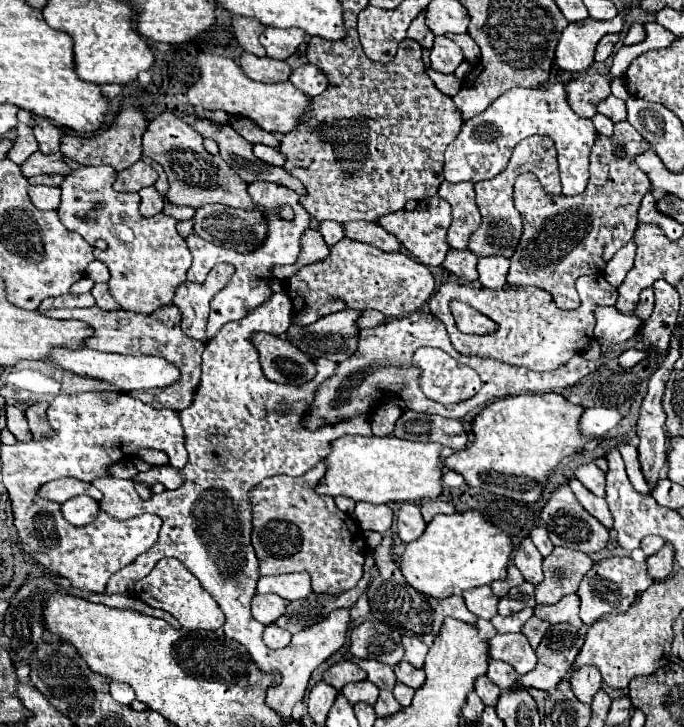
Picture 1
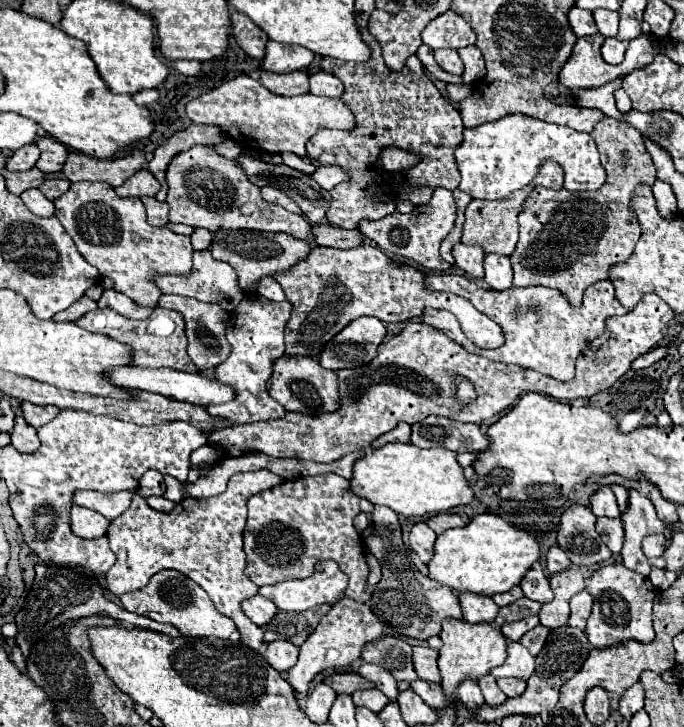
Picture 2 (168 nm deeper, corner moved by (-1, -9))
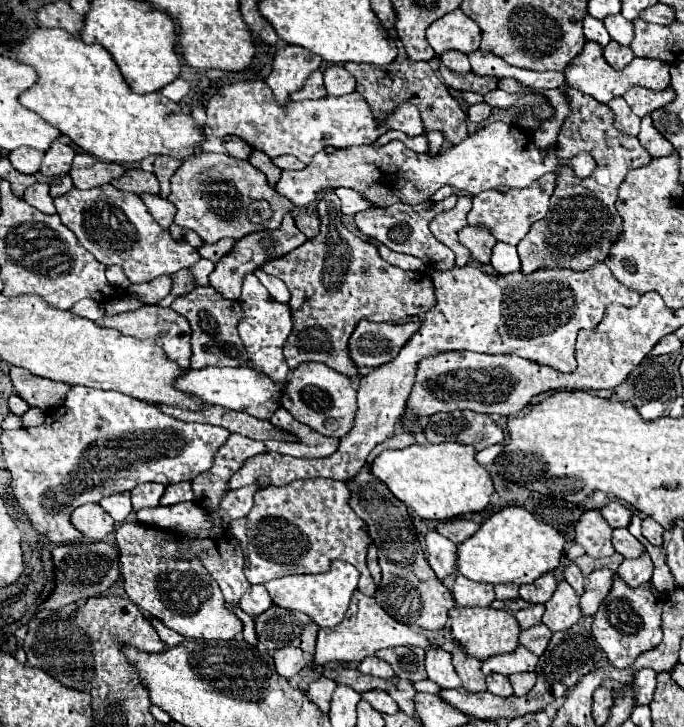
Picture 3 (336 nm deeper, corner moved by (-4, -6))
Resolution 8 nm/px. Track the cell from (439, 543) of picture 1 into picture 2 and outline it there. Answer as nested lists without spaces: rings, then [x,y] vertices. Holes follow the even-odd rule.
[[[476,515],[466,527],[448,529],[436,539],[436,553],[428,563],[428,577],[448,585],[454,591],[474,591],[482,595],[506,593],[520,585],[526,571],[540,561],[540,543],[524,529],[504,521],[498,515]]]

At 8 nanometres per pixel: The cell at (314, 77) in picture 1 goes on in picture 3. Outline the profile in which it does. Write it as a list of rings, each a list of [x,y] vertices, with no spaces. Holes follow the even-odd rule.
[[[329,66],[323,72],[323,80],[329,96],[345,96],[355,90],[355,78],[343,66]]]

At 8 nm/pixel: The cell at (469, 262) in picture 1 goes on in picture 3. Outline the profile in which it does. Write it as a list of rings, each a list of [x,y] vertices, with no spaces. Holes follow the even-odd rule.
[[[465,226],[459,232],[459,242],[463,242],[463,246],[467,246],[471,250],[473,260],[481,262],[481,264],[489,264],[491,258],[491,250],[495,246],[495,238],[487,228],[473,228],[473,226]]]

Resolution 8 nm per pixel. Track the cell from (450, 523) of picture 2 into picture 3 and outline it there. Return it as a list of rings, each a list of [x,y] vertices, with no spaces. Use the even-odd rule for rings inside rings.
[[[455,518],[455,520],[447,520],[447,522],[437,522],[437,532],[443,534],[445,538],[449,538],[451,542],[459,544],[463,540],[467,540],[473,532],[479,530],[479,524],[473,520],[465,520],[465,518]]]

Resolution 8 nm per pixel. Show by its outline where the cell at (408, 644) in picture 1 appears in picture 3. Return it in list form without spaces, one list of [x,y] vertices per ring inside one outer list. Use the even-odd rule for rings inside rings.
[[[431,646],[425,654],[425,670],[429,680],[439,684],[441,688],[459,688],[461,680],[451,664],[451,654],[445,652],[441,646]]]

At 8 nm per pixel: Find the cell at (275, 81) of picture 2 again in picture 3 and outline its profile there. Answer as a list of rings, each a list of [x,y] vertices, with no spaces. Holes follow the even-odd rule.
[[[315,70],[315,72],[307,78],[307,82],[303,84],[303,88],[301,88],[301,90],[297,90],[295,94],[291,94],[291,98],[293,98],[293,100],[323,98],[323,96],[327,96],[327,92],[325,92],[325,86],[323,86],[323,76],[321,76],[321,72],[319,72],[319,70]]]

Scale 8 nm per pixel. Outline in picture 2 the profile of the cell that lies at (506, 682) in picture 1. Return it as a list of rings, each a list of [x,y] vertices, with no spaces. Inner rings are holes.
[[[498,679],[498,685],[508,697],[518,697],[526,689],[526,681],[524,679]]]

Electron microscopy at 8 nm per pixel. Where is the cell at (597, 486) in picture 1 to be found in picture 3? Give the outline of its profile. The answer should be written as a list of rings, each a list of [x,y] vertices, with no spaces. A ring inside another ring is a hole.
[[[609,502],[607,506],[603,506],[601,510],[601,516],[609,522],[611,528],[621,528],[621,526],[629,526],[629,520],[631,520],[631,510],[627,506],[623,506],[621,502]]]

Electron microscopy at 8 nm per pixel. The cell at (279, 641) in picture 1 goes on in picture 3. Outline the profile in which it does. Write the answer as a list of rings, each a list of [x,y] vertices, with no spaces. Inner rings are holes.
[[[283,646],[283,648],[277,648],[275,654],[273,654],[273,660],[275,660],[275,668],[277,672],[283,676],[283,678],[291,678],[295,676],[297,672],[301,672],[305,666],[307,666],[307,658],[303,654],[303,650],[295,648],[295,646]]]

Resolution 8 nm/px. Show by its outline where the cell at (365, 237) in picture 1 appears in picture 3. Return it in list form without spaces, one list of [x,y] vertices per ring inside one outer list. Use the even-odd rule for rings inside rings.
[[[299,214],[295,218],[295,224],[307,238],[315,238],[321,228],[321,220],[315,214]]]

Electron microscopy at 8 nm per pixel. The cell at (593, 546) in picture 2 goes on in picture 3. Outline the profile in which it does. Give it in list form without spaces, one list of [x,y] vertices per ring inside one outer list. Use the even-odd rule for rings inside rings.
[[[585,510],[575,524],[575,542],[585,548],[591,558],[607,558],[615,554],[611,544],[611,526],[605,522],[599,510]]]

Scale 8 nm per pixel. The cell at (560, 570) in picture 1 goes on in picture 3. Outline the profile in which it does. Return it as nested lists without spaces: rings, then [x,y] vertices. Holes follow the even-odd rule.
[[[559,582],[555,594],[551,600],[545,604],[545,614],[543,614],[543,624],[549,626],[551,632],[567,630],[573,624],[577,624],[581,618],[579,610],[579,594],[571,590],[569,582]]]

